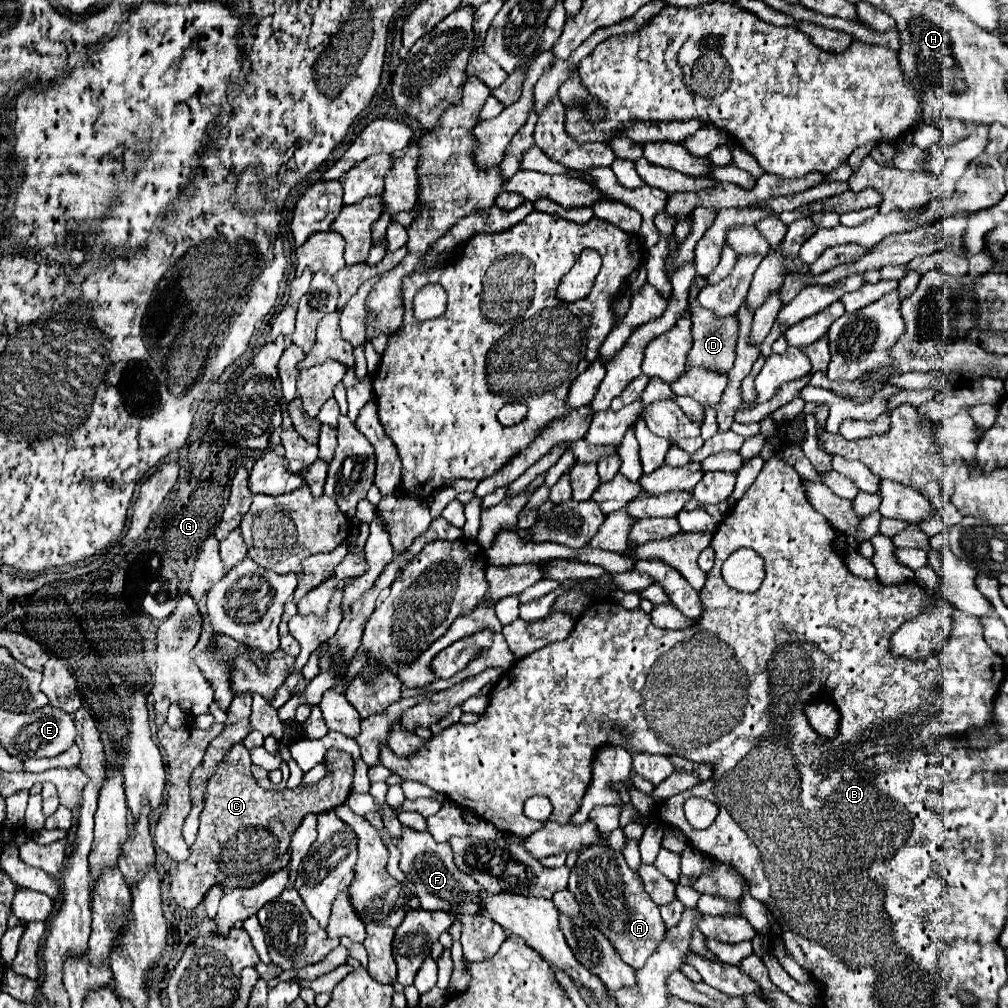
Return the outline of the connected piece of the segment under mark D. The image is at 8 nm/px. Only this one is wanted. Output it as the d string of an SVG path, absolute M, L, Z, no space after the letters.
M698 287L690 291L690 307L692 307L692 353L688 353L688 369L694 367L704 367L716 373L728 373L734 363L734 349L738 341L738 331L740 323L736 315L730 317L718 317L712 311L706 311L698 305Z

